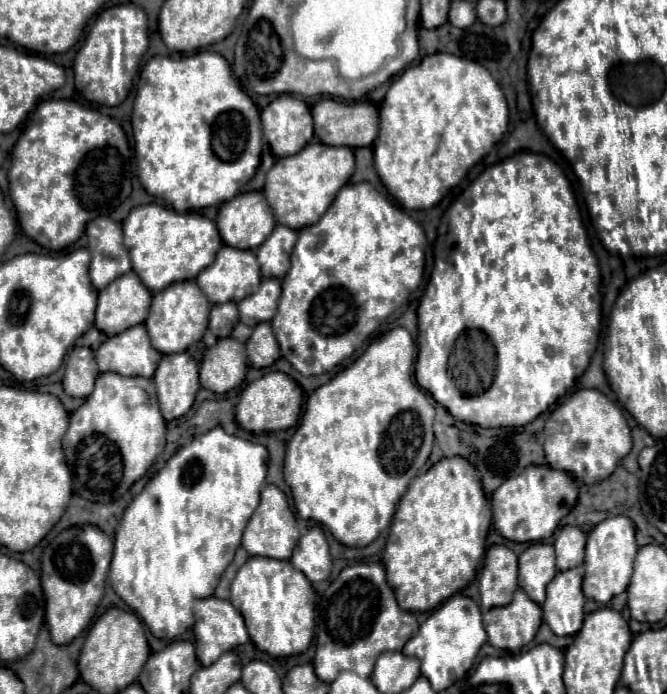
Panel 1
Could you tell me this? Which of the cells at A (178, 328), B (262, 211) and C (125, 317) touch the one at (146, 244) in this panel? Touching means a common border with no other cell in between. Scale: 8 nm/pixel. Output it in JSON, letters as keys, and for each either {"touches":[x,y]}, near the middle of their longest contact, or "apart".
{"A":{"touches":[172,283]},"B":{"touches":[218,231]},"C":{"touches":[142,282]}}

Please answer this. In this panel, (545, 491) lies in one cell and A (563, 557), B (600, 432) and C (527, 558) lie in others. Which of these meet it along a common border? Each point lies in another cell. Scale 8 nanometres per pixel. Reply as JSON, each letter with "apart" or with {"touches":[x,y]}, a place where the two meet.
{"A":{"touches":[555,532]},"B":{"touches":[564,471]},"C":{"touches":[540,540]}}

